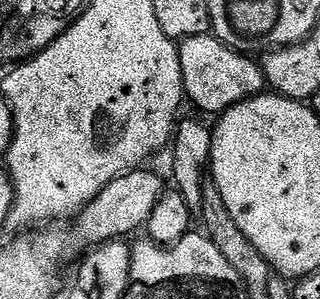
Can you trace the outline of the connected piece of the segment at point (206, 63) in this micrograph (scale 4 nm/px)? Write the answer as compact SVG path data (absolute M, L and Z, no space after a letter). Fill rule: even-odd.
M212 33L180 40L179 50L188 102L193 102L199 110L206 111L212 117L220 116L228 107L234 107L244 99L262 94L266 90L265 75L260 64L250 56L220 43Z

